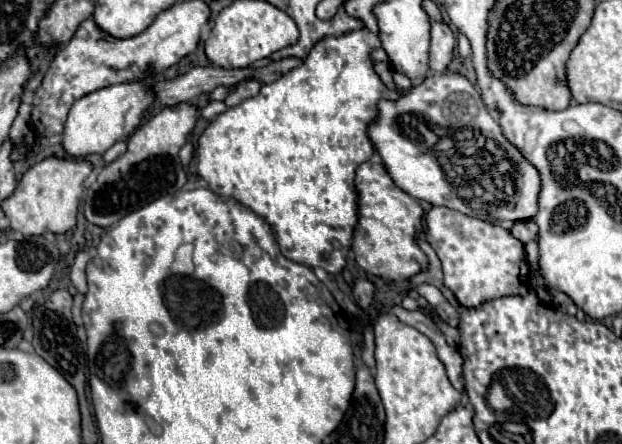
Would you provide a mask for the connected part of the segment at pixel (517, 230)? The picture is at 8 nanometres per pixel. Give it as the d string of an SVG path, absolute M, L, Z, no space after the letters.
M525 220L525 222L515 222L511 234L521 240L521 244L527 244L531 240L537 240L537 224L533 220Z

